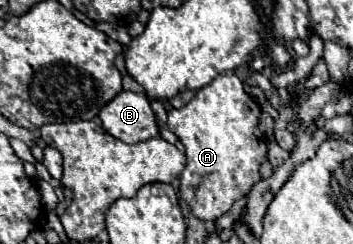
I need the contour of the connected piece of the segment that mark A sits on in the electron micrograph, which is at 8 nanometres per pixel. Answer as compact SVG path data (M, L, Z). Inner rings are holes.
M233 73L217 75L207 87L199 89L185 107L169 113L167 127L185 145L187 165L179 177L181 179L179 191L181 197L189 203L193 217L201 221L217 221L233 207L235 201L239 201L261 179L259 169L261 163L267 159L267 143L263 133L257 127L259 115L261 115L261 107L245 93L241 79L235 77Z

